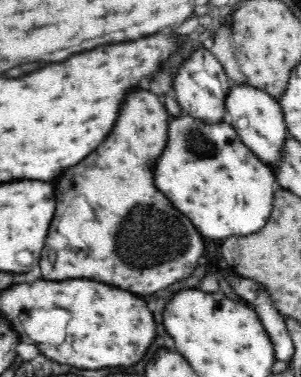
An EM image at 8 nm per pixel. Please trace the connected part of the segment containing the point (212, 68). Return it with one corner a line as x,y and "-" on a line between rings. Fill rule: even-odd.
198,49
190,59
186,59
179,70
179,75
174,80
172,94
188,117
206,125
216,125
229,120
226,97
230,96
232,89
233,85
228,74
213,53
207,49

